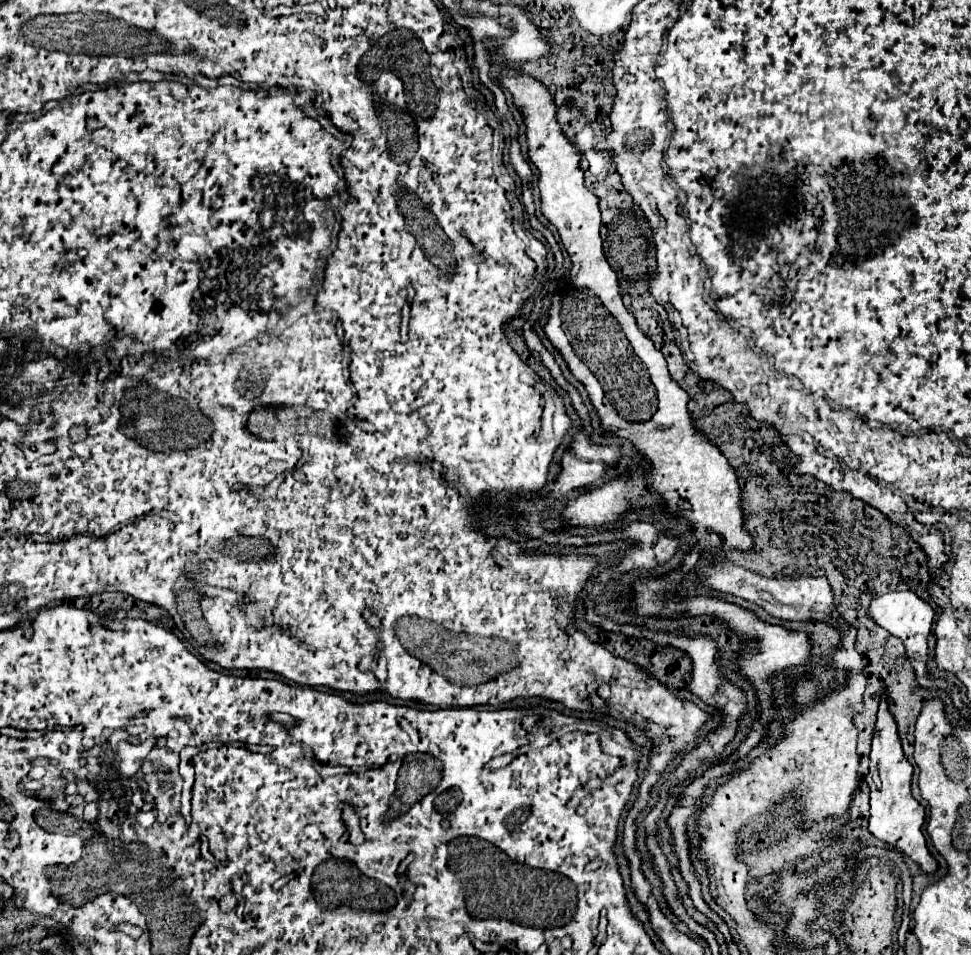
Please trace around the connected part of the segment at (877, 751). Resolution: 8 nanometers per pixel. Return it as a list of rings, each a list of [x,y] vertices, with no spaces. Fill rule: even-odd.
[[[883,700],[885,706],[881,706],[881,712],[877,716],[875,724],[875,734],[873,734],[873,746],[871,746],[871,764],[869,764],[869,774],[865,776],[865,782],[871,786],[871,816],[869,816],[869,832],[885,842],[887,846],[895,848],[897,852],[909,856],[921,870],[923,874],[933,874],[937,870],[937,860],[929,854],[925,836],[921,832],[925,824],[925,808],[913,798],[911,794],[911,778],[913,778],[913,766],[909,764],[907,756],[903,754],[901,742],[899,742],[899,730],[895,726],[895,718],[889,712],[887,702]],[[873,776],[879,776],[881,786],[875,788]]]

